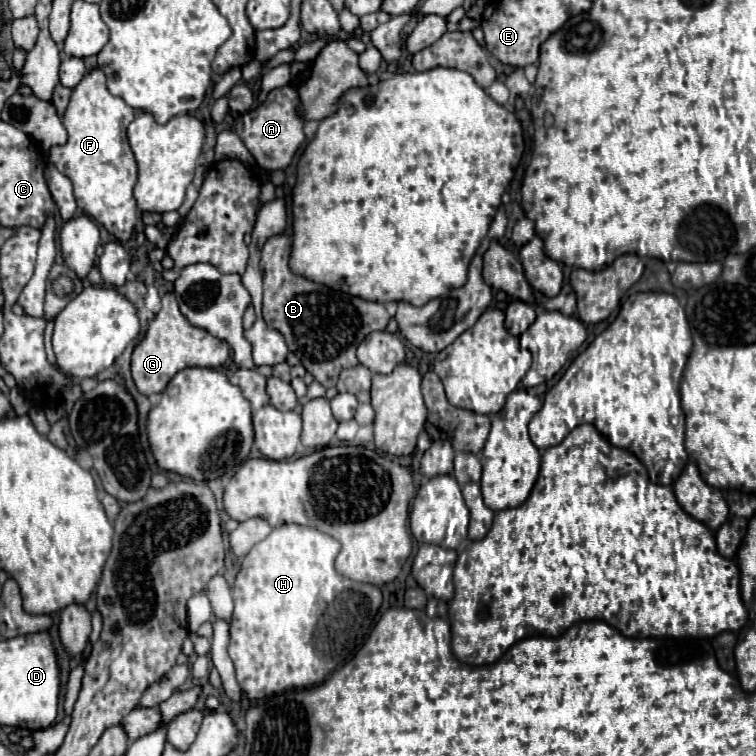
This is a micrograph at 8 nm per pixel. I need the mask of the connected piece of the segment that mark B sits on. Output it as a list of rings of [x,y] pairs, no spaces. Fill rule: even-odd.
[[[276,235],[262,247],[260,267],[264,273],[264,321],[268,327],[284,335],[288,349],[302,361],[306,371],[312,373],[318,383],[324,387],[336,387],[340,371],[358,365],[356,347],[372,331],[384,331],[390,315],[382,303],[352,297],[294,275],[288,267],[288,257],[290,239],[286,235]]]

